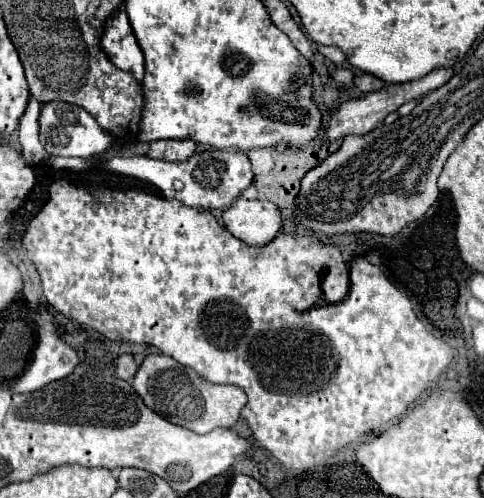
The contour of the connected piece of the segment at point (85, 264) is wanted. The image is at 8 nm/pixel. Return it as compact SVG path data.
M57 180L49 188L49 202L31 220L31 224L23 234L23 246L33 252L31 260L35 262L37 272L41 276L43 294L57 312L61 312L63 316L75 322L95 328L109 340L153 344L163 354L175 358L183 366L193 368L199 376L203 376L209 382L239 386L249 398L247 406L241 410L241 416L251 428L253 438L265 450L269 450L287 470L293 472L295 470L309 472L315 466L323 466L329 458L337 456L345 448L353 448L361 444L363 438L373 436L385 430L389 424L399 422L401 416L413 404L417 404L429 388L435 388L437 380L451 366L455 356L453 348L447 342L435 338L421 324L421 320L413 312L411 298L403 290L399 290L379 266L367 262L367 258L355 258L349 264L349 294L343 302L329 304L321 290L323 244L321 244L321 252L315 248L311 252L311 244L319 246L321 242L313 236L293 236L281 232L265 246L249 246L239 238L235 238L231 232L227 232L223 226L219 226L211 212L197 212L195 208L187 208L183 204L175 204L175 200L163 200L147 192L135 192L135 190L121 192L106 188L71 186L67 180Z

